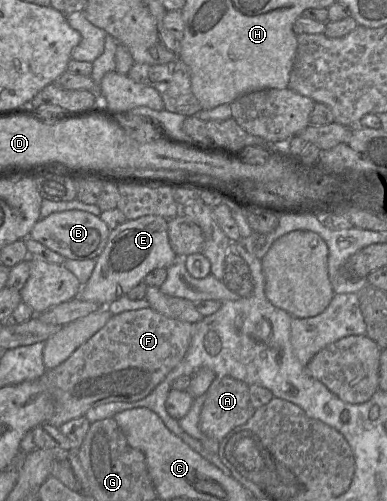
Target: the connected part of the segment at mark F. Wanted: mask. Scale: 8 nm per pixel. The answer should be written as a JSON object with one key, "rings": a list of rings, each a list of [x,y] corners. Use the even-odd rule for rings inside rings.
{"rings":[[[150,307],[113,315],[64,362],[39,378],[53,398],[55,410],[48,424],[59,428],[94,407],[111,402],[135,402],[145,398],[184,358],[192,339],[192,324],[166,317]]]}

